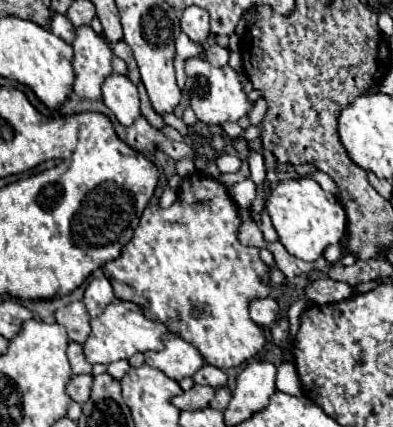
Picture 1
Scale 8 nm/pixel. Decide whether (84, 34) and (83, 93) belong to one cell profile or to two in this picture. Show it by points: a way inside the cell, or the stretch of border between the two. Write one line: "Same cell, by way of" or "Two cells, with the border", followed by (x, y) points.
Same cell, by way of (90, 64)

